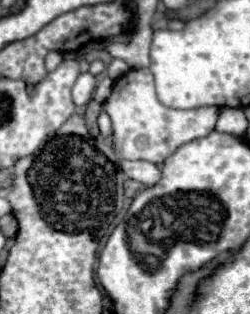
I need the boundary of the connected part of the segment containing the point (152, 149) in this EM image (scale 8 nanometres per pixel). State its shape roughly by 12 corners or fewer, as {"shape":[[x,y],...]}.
{"shape":[[149,69],[103,107],[123,159],[161,165],[215,129],[219,107],[165,107]]}

